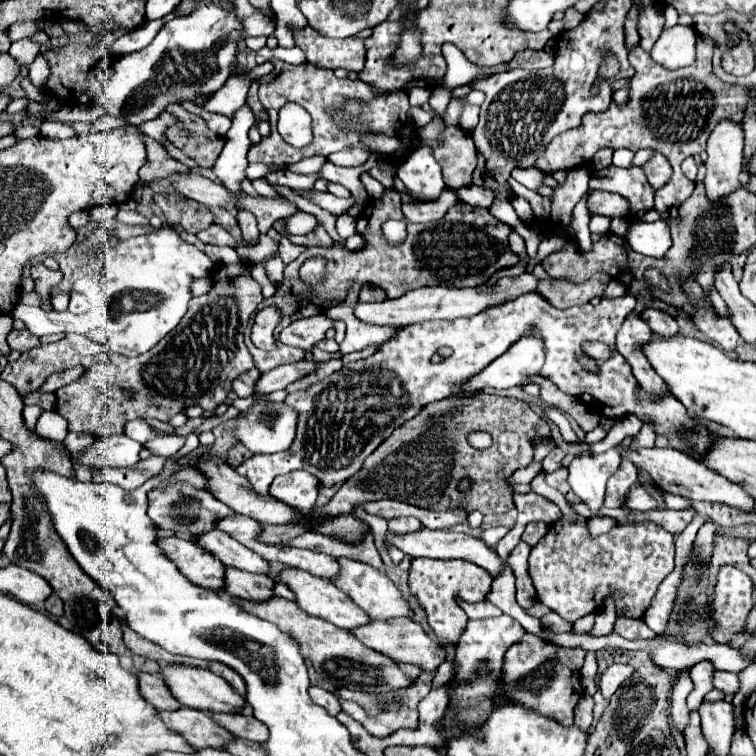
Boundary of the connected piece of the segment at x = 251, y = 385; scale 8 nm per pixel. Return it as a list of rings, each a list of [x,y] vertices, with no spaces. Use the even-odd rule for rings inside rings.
[[[254,368],[254,370],[248,370],[244,372],[242,376],[238,376],[238,380],[234,380],[234,392],[240,396],[240,398],[246,398],[246,396],[252,396],[256,394],[256,384],[258,384],[258,376],[260,372]]]

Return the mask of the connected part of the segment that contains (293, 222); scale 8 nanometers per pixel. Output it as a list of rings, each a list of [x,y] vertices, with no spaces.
[[[298,212],[298,216],[292,216],[292,218],[284,218],[284,222],[290,234],[310,234],[318,226],[322,226],[322,222],[316,216],[306,212]]]

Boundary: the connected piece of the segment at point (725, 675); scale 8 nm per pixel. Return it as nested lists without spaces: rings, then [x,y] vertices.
[[[714,672],[714,686],[724,694],[734,694],[738,690],[738,674],[734,672]]]

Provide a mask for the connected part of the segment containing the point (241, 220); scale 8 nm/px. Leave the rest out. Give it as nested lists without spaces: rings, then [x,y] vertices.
[[[240,210],[238,212],[238,226],[242,230],[242,236],[244,240],[250,244],[250,246],[256,246],[258,244],[258,238],[260,238],[260,232],[256,228],[256,218],[252,212],[246,212],[246,210]]]

